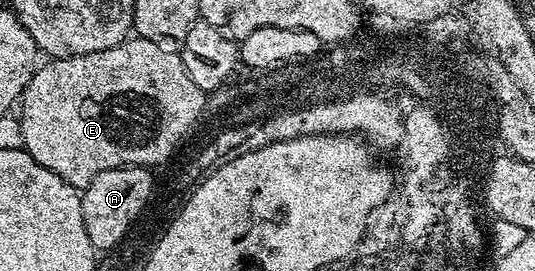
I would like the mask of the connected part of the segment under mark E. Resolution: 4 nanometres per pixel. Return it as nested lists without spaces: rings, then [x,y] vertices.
[[[130,37],[124,43],[115,45],[115,49],[103,49],[99,53],[87,53],[66,59],[49,59],[46,64],[46,67],[44,65],[37,67],[30,83],[20,95],[19,108],[21,107],[21,112],[19,112],[19,118],[25,142],[23,150],[32,159],[39,161],[39,165],[51,169],[51,173],[55,173],[60,179],[67,181],[67,185],[78,189],[85,188],[91,180],[99,177],[99,173],[111,170],[114,163],[126,161],[129,163],[151,163],[154,160],[164,159],[165,155],[169,154],[170,147],[173,147],[174,140],[181,135],[182,131],[185,131],[189,123],[192,123],[193,117],[197,115],[197,110],[203,109],[207,96],[206,92],[199,89],[199,85],[195,85],[195,81],[191,81],[177,51],[168,51],[166,47],[160,47],[155,41],[140,37]]]

